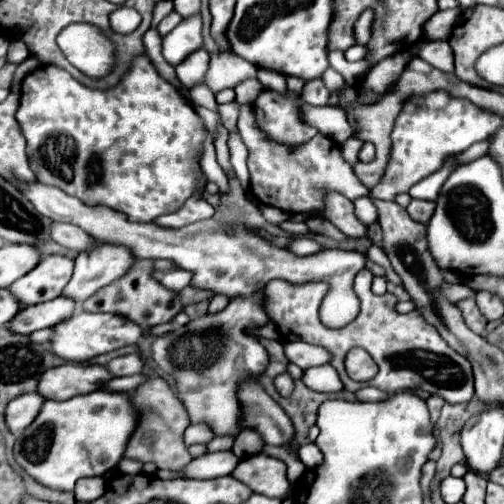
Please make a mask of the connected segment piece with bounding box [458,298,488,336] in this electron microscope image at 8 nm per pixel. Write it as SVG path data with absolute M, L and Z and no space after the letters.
M466 298L466 300L458 302L458 306L460 306L462 314L464 314L466 326L468 326L472 332L484 336L484 334L486 334L486 324L488 324L488 320L480 314L480 310L478 310L474 298Z

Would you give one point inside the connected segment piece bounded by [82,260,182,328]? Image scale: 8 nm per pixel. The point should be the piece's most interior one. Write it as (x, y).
(138, 296)

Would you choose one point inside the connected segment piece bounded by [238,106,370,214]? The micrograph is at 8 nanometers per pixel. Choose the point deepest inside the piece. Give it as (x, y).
(296, 180)

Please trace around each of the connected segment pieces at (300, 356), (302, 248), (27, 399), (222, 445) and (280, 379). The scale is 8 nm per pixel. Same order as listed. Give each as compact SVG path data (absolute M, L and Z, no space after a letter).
M300 340L284 342L284 352L286 352L288 360L294 362L296 366L300 366L302 370L330 362L330 352L326 348L314 346L308 342L300 342Z
M296 238L296 240L292 242L292 246L288 246L288 248L290 248L294 254L298 254L298 256L310 256L310 254L318 254L318 252L324 250L318 242L308 240L308 238Z
M38 392L22 394L22 398L14 398L6 408L6 424L12 434L20 434L40 412L44 400Z
M218 436L208 444L208 452L218 452L218 450L230 450L234 444L232 436Z
M280 374L280 376L276 376L276 390L278 390L280 396L284 396L284 398L292 394L294 382L292 382L290 374Z

